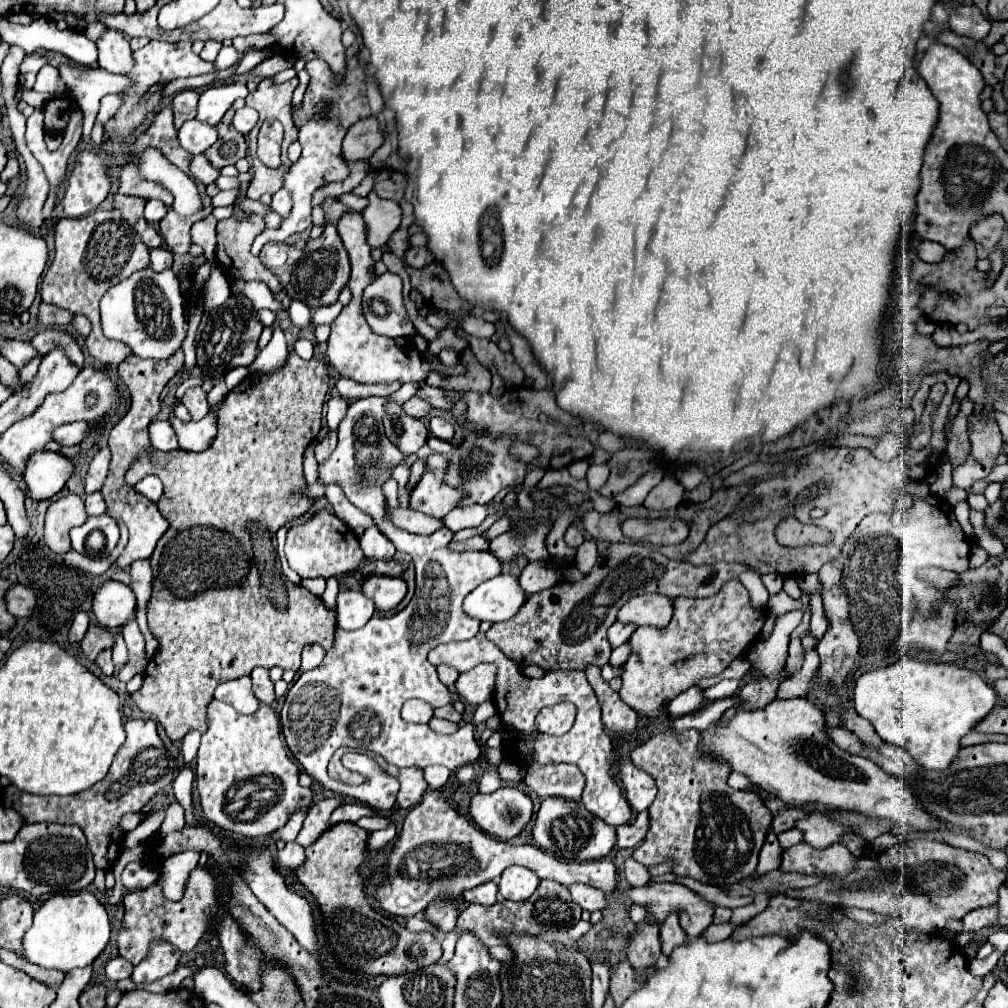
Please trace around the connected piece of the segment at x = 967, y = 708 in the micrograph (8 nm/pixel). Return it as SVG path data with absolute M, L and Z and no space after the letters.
M904 655L886 669L864 673L856 679L854 687L854 709L860 717L868 719L876 733L896 747L906 749L918 765L924 769L944 771L954 763L962 751L962 737L978 727L978 723L990 715L996 707L996 691L974 671L958 667L954 663L922 663Z

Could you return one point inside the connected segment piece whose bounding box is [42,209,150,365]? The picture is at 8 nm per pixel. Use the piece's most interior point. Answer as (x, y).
(93, 252)

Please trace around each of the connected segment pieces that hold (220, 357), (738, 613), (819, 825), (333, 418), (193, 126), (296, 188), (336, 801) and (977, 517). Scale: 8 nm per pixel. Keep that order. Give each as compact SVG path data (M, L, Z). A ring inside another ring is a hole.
M228 297L208 315L208 323L196 343L196 363L204 379L210 379L212 383L222 381L228 371L236 367L248 367L256 359L256 343L262 333L262 323L254 319L252 311L250 299Z
M728 581L718 595L712 595L706 599L686 599L686 597L674 599L674 615L664 629L638 627L634 635L630 635L628 639L630 659L622 667L622 689L620 689L622 701L628 703L634 711L638 711L642 717L654 719L662 715L666 703L672 701L676 695L696 685L698 679L720 675L718 671L728 667L734 657L744 655L748 645L752 645L758 639L758 633L762 631L764 619L760 617L762 615L750 607L748 591L740 581Z
M812 811L810 817L798 821L796 827L804 831L804 841L814 847L828 847L832 843L838 843L840 835L850 831L848 825L830 821L822 811Z
M332 395L330 397L328 409L326 409L326 423L328 423L328 429L330 431L336 431L338 429L338 423L344 419L346 409L348 409L348 401L346 399L342 399L338 395Z
M196 119L186 121L178 129L178 143L180 143L180 147L184 147L186 151L190 151L192 155L204 153L210 145L216 143L216 139L218 139L216 129L212 125L200 123Z
M310 121L306 123L304 127L300 127L298 133L298 140L301 143L302 151L300 159L296 163L292 163L286 173L284 173L284 187L290 191L290 197L292 197L292 211L286 219L282 219L280 227L276 229L264 229L252 243L252 255L258 255L260 249L270 243L270 241L286 241L290 235L294 233L302 233L304 229L308 229L312 225L312 205L310 205L310 199L312 199L312 193L332 181L338 181L338 179L344 179L348 175L348 167L346 167L346 161L342 159L342 153L340 153L340 147L342 147L342 139L344 139L344 129L334 123L334 121L322 121L320 125L316 121Z
M328 797L328 799L322 799L322 801L314 803L314 805L310 807L306 819L304 819L302 831L298 833L296 841L298 841L302 847L312 845L312 843L330 827L328 817L330 817L330 813L332 813L338 805L342 805L342 799L340 799L340 797Z
M970 511L970 521L974 528L974 533L977 534L979 545L988 553L990 557L1002 555L1006 548L1003 546L1003 541L994 536L985 526L985 514L980 511Z

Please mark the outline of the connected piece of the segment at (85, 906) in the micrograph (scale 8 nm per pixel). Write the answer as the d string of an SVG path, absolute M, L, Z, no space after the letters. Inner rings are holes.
M88 891L76 895L54 895L42 903L34 913L34 923L22 939L22 957L26 961L36 961L36 965L72 971L76 967L92 965L92 961L104 951L110 939L110 921L104 905Z

